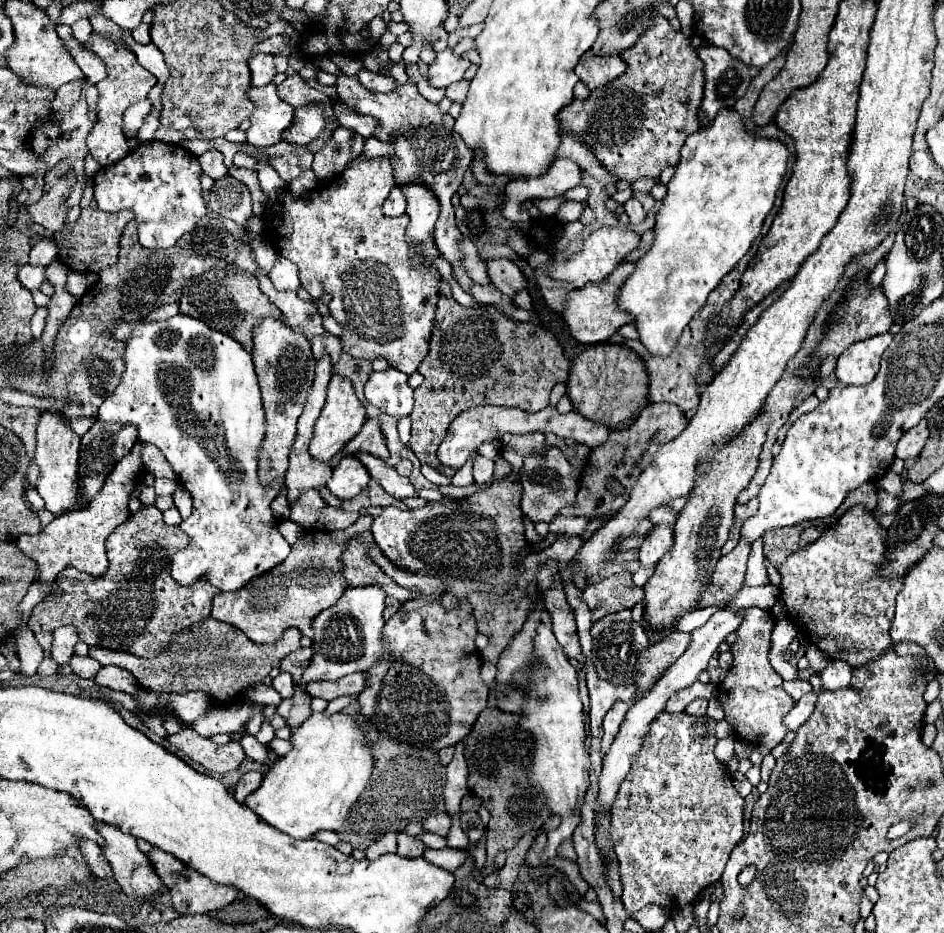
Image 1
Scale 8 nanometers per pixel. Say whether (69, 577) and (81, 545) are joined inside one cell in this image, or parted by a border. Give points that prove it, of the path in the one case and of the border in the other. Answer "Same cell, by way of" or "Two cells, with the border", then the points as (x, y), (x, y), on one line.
Two cells, with the border (50, 597), (59, 598), (62, 595), (58, 584), (56, 584), (56, 578), (68, 566), (73, 566), (79, 571), (90, 573), (95, 577), (99, 576)

